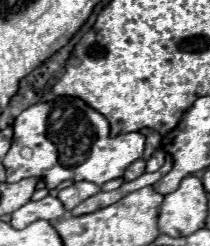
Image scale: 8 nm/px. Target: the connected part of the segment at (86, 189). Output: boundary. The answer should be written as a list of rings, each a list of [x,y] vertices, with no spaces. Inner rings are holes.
[[[78,181],[78,183],[72,183],[72,185],[64,187],[64,189],[60,189],[58,191],[58,199],[66,207],[66,211],[72,211],[72,207],[80,205],[82,201],[86,201],[92,195],[96,195],[98,191],[100,191],[98,185],[88,183],[88,181]]]

